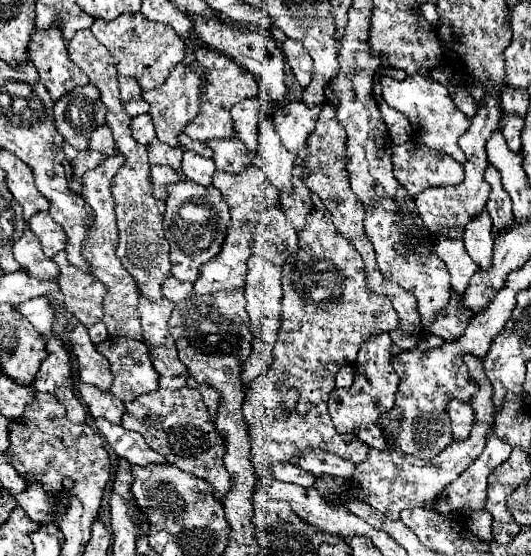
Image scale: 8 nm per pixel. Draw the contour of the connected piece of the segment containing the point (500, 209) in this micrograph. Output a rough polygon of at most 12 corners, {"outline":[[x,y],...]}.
{"outline":[[485,169],[491,185],[487,211],[493,233],[513,223],[511,199],[497,169]]}

